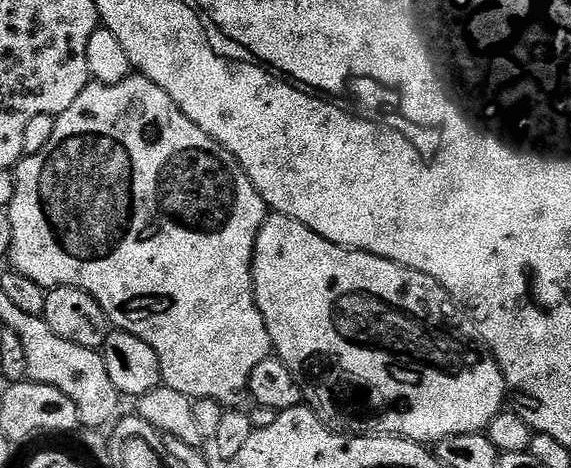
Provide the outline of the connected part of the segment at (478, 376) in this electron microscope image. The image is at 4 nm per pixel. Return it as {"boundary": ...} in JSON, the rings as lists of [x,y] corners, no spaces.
{"boundary":[[[272,215],[265,221],[256,240],[256,250],[252,256],[252,291],[256,294],[256,306],[260,309],[262,319],[266,323],[266,331],[272,340],[275,356],[292,372],[292,377],[300,377],[300,369],[304,369],[304,361],[308,361],[308,369],[312,369],[312,361],[320,361],[320,357],[324,357],[324,361],[332,365],[332,357],[336,357],[336,361],[344,365],[344,373],[352,373],[358,384],[366,386],[370,391],[372,401],[376,401],[376,409],[384,413],[384,425],[388,425],[388,429],[396,429],[396,437],[405,437],[408,441],[435,443],[454,435],[484,433],[488,424],[505,408],[506,386],[499,365],[491,356],[479,357],[474,350],[467,349],[450,330],[443,329],[444,317],[439,309],[439,297],[442,297],[442,293],[436,282],[425,273],[416,273],[412,269],[407,269],[405,265],[395,265],[393,261],[387,261],[384,257],[375,257],[373,253],[344,249],[341,245],[322,239],[293,217]]]}

